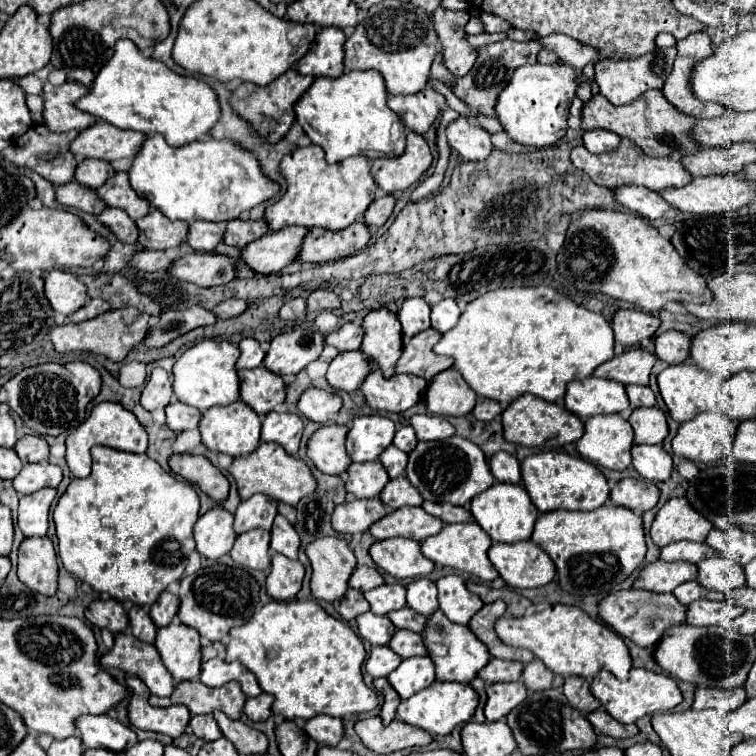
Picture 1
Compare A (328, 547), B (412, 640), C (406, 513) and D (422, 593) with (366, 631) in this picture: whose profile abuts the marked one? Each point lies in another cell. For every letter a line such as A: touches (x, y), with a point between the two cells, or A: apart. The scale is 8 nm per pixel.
A: apart
B: touches (392, 636)
C: apart
D: apart

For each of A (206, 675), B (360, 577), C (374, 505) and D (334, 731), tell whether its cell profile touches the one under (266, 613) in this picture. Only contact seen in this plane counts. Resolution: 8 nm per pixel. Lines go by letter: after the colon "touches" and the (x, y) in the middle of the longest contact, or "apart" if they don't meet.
A: touches (246, 668)
B: apart
C: apart
D: touches (326, 714)

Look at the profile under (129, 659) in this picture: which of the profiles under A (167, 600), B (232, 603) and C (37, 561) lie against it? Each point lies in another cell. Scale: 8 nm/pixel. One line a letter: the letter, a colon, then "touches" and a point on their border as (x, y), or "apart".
A: apart
B: apart
C: apart

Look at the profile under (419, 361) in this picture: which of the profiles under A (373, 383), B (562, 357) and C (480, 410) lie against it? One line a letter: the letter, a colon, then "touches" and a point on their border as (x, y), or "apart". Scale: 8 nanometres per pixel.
A: touches (413, 374)
B: touches (442, 354)
C: apart

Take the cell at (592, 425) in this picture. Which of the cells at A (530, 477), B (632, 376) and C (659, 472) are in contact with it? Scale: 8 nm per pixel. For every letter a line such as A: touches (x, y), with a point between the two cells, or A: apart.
A: touches (586, 459)
B: apart
C: touches (631, 455)

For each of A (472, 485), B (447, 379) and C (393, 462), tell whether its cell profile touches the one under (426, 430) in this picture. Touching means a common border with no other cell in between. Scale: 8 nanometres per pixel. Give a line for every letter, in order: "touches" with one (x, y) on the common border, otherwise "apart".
A: touches (436, 440)
B: touches (436, 414)
C: apart

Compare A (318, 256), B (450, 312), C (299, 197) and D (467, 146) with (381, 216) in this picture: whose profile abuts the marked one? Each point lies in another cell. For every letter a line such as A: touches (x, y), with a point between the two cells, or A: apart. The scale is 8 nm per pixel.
A: touches (366, 224)
B: apart
C: touches (368, 205)
D: apart

